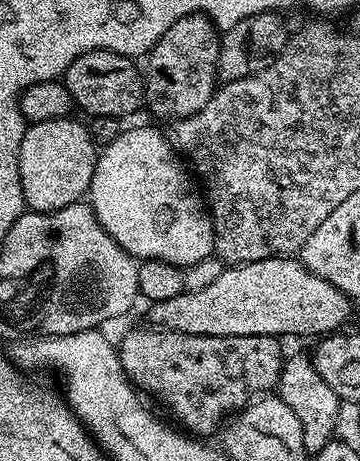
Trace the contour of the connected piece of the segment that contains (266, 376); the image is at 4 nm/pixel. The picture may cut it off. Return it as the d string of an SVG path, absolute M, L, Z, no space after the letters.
M157 326L144 327L127 333L119 343L125 375L142 393L158 396L182 424L180 427L194 437L209 438L205 436L211 435L217 427L218 431L226 417L244 408L254 398L276 389L277 381L281 379L282 341L276 336L196 336L167 332Z

